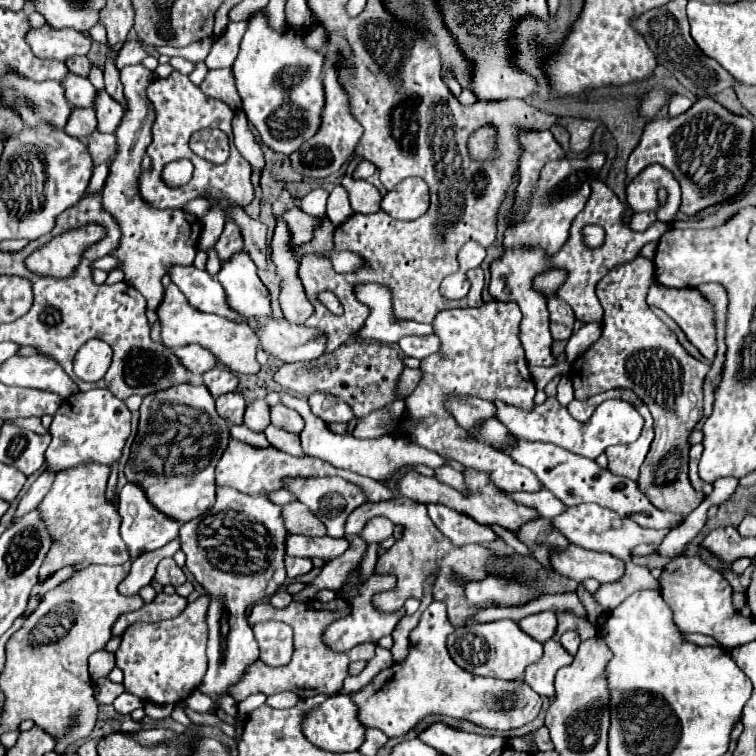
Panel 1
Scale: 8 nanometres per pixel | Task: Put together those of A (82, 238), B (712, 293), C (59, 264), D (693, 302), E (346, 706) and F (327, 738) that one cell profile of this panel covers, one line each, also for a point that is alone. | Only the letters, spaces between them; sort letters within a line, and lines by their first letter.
A C
B
D
E F

